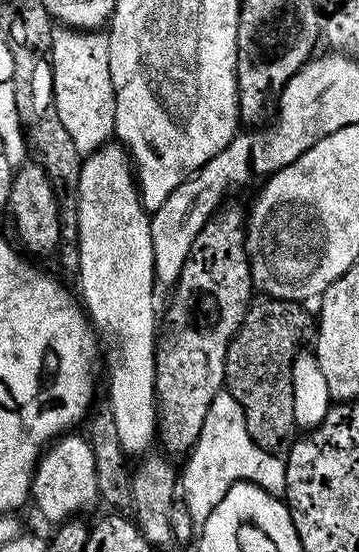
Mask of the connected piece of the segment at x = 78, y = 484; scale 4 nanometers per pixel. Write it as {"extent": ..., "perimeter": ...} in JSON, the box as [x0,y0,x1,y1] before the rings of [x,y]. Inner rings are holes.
{"extent":[30,432,97,524],"perimeter":[[[69,432],[51,448],[45,449],[32,476],[30,498],[33,503],[36,501],[41,516],[51,524],[75,519],[92,501],[97,501],[94,452],[87,437],[80,435],[79,438],[76,432]]]}

